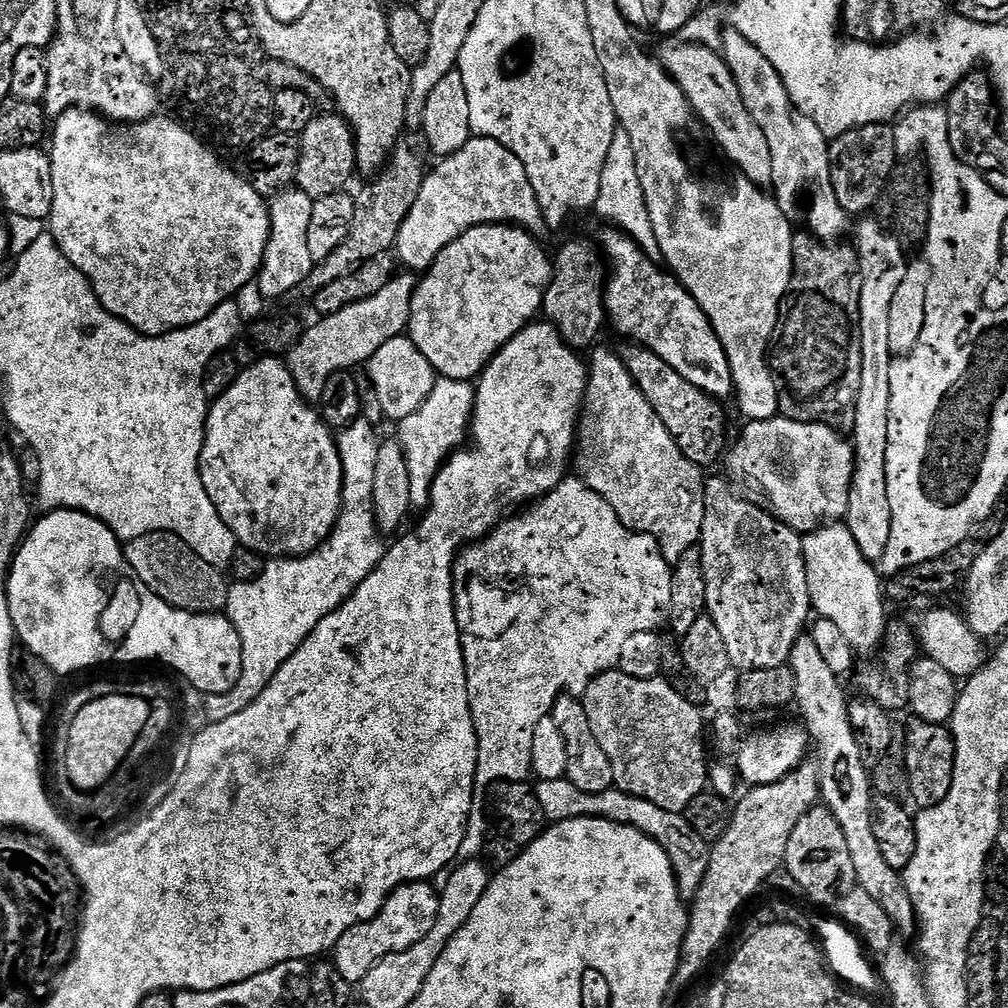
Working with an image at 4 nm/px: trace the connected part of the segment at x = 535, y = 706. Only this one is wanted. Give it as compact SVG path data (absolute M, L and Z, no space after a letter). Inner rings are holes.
M565 478L552 492L547 492L539 500L529 503L521 511L525 511L521 516L509 515L501 520L484 539L467 545L467 548L474 550L474 552L498 550L500 546L506 544L506 538L510 534L510 566L514 566L512 570L518 572L518 574L524 574L524 570L528 570L526 576L534 584L534 592L530 592L534 598L532 596L530 598L520 598L518 602L510 602L508 606L502 606L502 602L498 602L498 594L490 592L490 588L496 588L496 584L490 586L488 582L484 582L484 578L480 578L480 574L476 574L476 558L472 558L472 560L463 560L462 558L462 562L455 562L452 565L454 602L456 603L456 617L460 627L460 645L464 651L466 682L468 683L468 693L470 694L470 710L472 711L474 730L478 738L476 783L480 786L484 786L484 784L492 786L497 782L506 780L527 781L532 770L530 749L534 747L534 726L538 726L538 722L542 722L542 718L550 715L554 702L560 696L565 695L565 693L577 698L583 697L584 691L587 690L590 682L596 676L599 676L601 672L611 672L619 665L622 646L632 635L642 634L643 632L655 632L663 629L668 622L673 565L668 564L666 558L663 557L662 550L659 548L659 542L644 532L632 532L619 520L618 514L607 504L602 496L588 488L580 478L572 479Z

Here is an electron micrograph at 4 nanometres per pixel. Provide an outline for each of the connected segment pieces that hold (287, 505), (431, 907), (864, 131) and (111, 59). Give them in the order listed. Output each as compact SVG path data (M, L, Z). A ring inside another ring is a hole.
M267 356L256 364L247 365L241 371L239 378L222 395L211 401L204 431L204 445L200 455L200 473L202 474L202 486L206 490L206 494L210 494L210 502L214 502L214 510L218 510L222 522L226 522L226 526L230 526L230 530L243 547L259 552L265 558L310 556L315 548L322 546L322 542L326 542L326 538L334 530L340 517L344 475L342 474L342 458L338 454L336 445L336 436L333 429L324 423L319 411L300 393L287 363L274 356Z
M409 880L408 883L398 886L388 896L388 901L382 906L382 910L372 920L367 920L364 924L354 926L338 938L334 949L334 963L338 974L346 978L354 986L386 958L395 952L410 950L410 946L418 946L426 934L434 926L434 921L438 918L438 906L440 905L440 893L427 880Z
M867 124L866 126L862 126L861 128L855 128L854 130L850 130L846 134L842 134L841 136L835 137L831 141L830 147L828 149L828 157L830 158L830 170L832 171L832 181L834 182L834 194L838 194L838 202L842 206L842 210L849 214L855 214L855 212L864 212L860 214L868 214L868 212L877 207L879 198L881 194L884 192L884 187L888 185L888 179L892 177L892 171L896 169L896 165L898 163L898 149L894 146L894 134L892 133L892 128L889 127L888 124Z
M84 18L82 28L80 26L76 26L76 28L78 28L78 34L74 34L74 36L68 36L66 30L56 30L55 38L46 49L48 86L42 103L49 117L61 116L63 112L71 108L86 108L89 112L99 112L101 116L113 122L136 124L139 120L148 120L151 116L157 115L157 89L147 76L136 78L140 71L134 66L134 62L130 62L126 50L122 50L116 20ZM82 32L84 32L84 36L82 36ZM118 76L122 76L122 78L116 84L118 100L114 100L112 96L108 98L106 88L108 88L108 80L118 78ZM94 86L100 86L100 90L94 90Z

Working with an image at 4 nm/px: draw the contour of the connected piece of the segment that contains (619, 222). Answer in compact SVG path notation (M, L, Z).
M617 127L610 150L606 153L602 186L598 186L594 212L608 220L604 222L626 233L652 260L661 259L658 238L654 238L654 222L650 222L650 210L646 210L646 194L642 194L642 182L638 179L638 162L634 162L634 142L630 142L630 134L626 134L622 127Z

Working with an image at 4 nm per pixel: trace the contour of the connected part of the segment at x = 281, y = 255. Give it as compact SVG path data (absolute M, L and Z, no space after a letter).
M299 190L279 192L271 197L268 213L270 214L270 238L266 246L264 263L260 265L258 285L260 292L268 300L276 300L279 296L288 296L299 289L304 279L312 273L314 261L310 254L310 245L306 234L310 234L310 214L313 197Z

